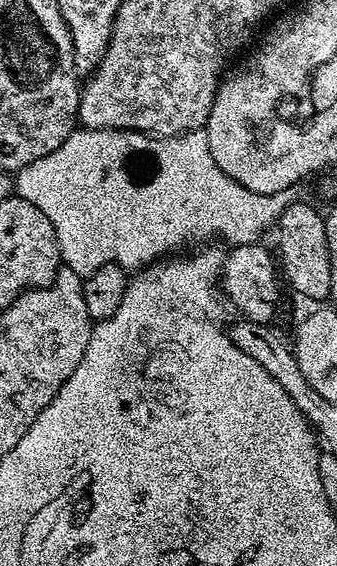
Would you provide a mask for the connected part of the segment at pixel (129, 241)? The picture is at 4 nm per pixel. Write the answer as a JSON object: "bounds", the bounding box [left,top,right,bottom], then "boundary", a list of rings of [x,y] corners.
{"bounds":[30,126,298,277],"boundary":[[[80,126],[70,134],[70,138],[66,138],[66,142],[62,142],[62,146],[58,146],[58,150],[46,154],[46,158],[38,158],[38,162],[32,164],[30,175],[32,175],[32,184],[36,187],[34,203],[38,206],[38,210],[42,210],[42,214],[46,214],[46,218],[50,218],[50,222],[54,226],[62,249],[63,267],[79,272],[85,277],[92,276],[99,268],[104,268],[108,264],[116,264],[123,269],[129,266],[128,264],[152,264],[159,256],[168,256],[171,252],[186,247],[191,240],[200,244],[203,240],[212,240],[217,236],[218,239],[225,240],[228,246],[257,243],[260,235],[271,224],[273,227],[279,221],[280,215],[287,210],[288,205],[295,204],[298,200],[298,196],[295,196],[297,193],[292,190],[275,192],[273,196],[263,196],[257,192],[246,190],[246,186],[234,182],[234,178],[230,178],[220,169],[218,162],[214,162],[214,154],[210,154],[208,133],[204,130],[183,132],[181,136],[157,138],[143,134],[121,134],[119,131],[111,129]]]}

